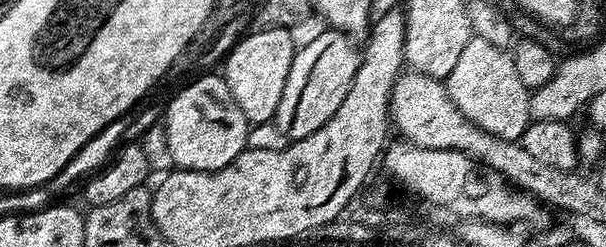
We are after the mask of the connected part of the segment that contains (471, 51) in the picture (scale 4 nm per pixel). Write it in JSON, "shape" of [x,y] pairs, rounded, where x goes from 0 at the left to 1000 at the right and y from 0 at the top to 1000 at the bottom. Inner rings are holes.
{"shape":[[[777,146],[772,190],[766,190],[752,271],[746,271],[733,340],[746,417],[752,417],[756,445],[776,494],[825,563],[855,571],[878,486],[876,364],[858,336],[847,227],[835,198],[805,174],[802,158]]]}

